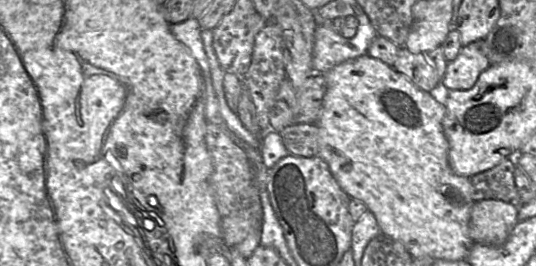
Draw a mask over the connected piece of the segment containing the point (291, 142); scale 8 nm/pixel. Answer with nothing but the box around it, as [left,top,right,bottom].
[280,124,318,156]

